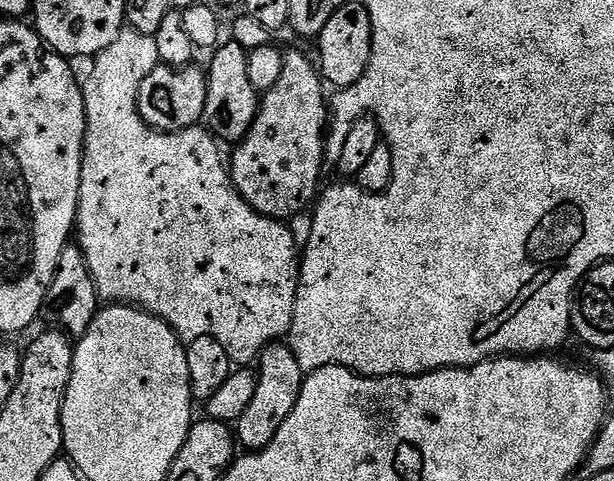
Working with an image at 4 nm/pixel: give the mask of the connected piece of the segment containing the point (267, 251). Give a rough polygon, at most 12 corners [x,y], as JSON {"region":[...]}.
{"region":[[121,33],[82,85],[75,232],[101,302],[218,339],[287,338],[285,222],[207,128],[136,105],[161,59]]}

